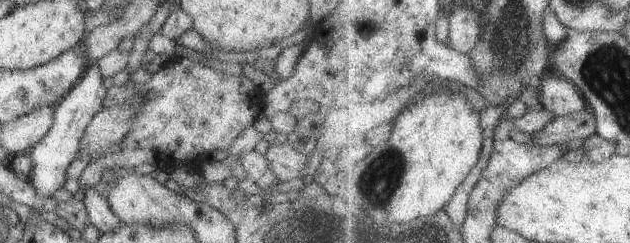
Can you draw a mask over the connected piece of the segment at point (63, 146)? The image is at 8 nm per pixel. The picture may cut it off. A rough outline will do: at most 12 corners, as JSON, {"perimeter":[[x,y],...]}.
{"perimeter":[[97,61],[55,105],[30,150],[27,179],[51,196],[79,157],[81,136],[108,92]]}

